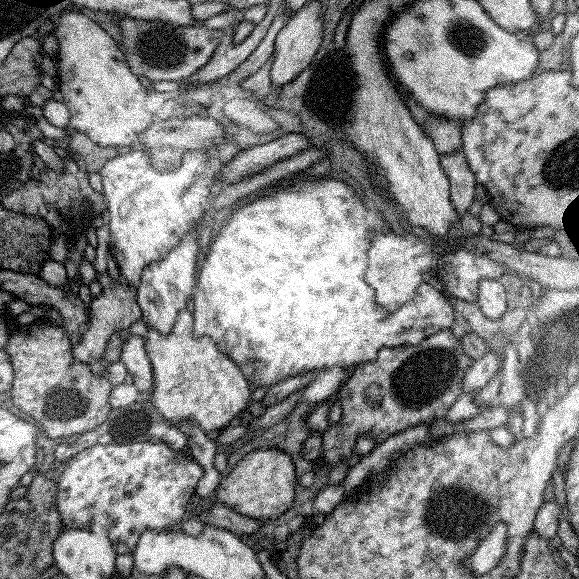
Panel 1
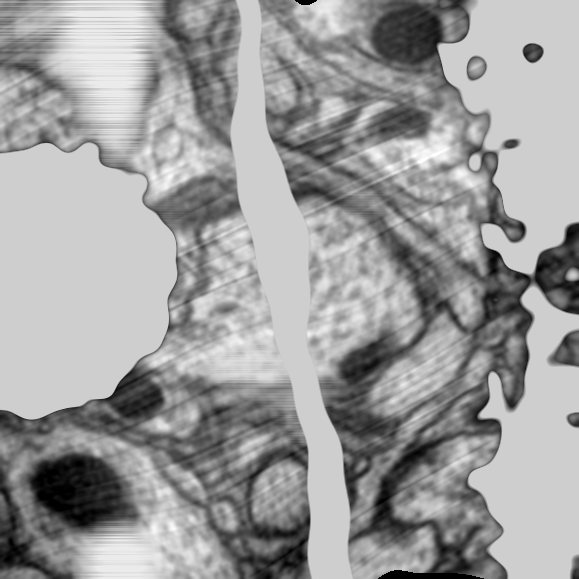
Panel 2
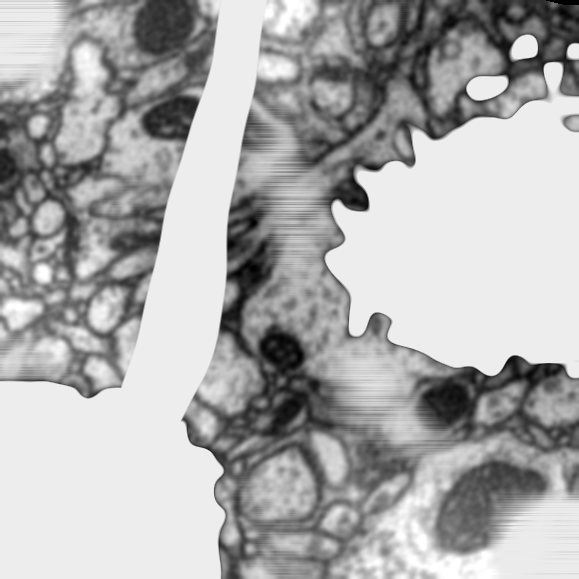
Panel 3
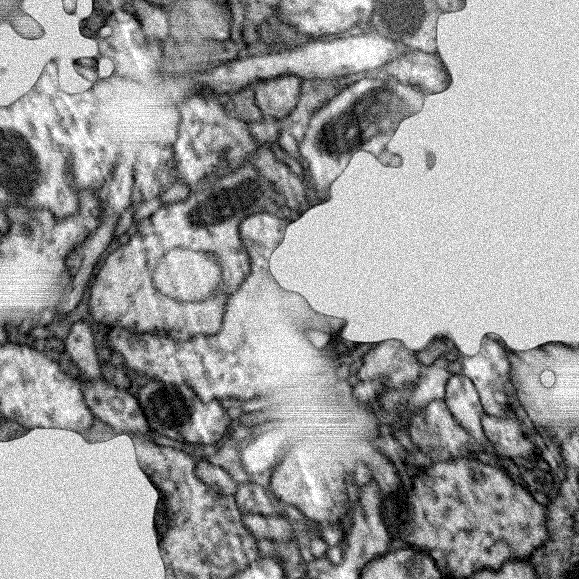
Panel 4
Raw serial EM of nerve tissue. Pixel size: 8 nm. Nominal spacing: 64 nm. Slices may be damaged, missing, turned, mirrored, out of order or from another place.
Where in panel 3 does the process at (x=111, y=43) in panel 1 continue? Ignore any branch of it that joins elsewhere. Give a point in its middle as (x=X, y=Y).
(x=87, y=115)

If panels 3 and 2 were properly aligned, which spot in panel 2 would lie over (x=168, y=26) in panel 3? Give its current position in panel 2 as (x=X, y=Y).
(x=401, y=40)

